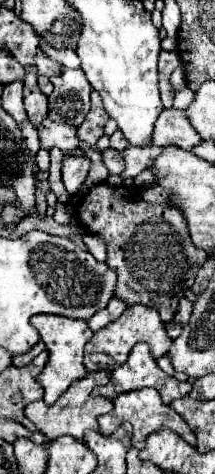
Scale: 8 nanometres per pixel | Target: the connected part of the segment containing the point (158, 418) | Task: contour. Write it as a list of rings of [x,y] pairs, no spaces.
[[[142,388],[142,390],[132,390],[132,392],[126,392],[126,394],[120,394],[116,398],[116,404],[114,404],[114,410],[100,416],[98,418],[98,424],[100,424],[100,432],[104,436],[110,436],[118,430],[118,426],[122,422],[130,422],[134,426],[134,438],[132,438],[132,444],[136,450],[142,450],[144,444],[146,444],[146,438],[162,428],[168,428],[168,430],[174,430],[178,436],[182,436],[190,446],[196,446],[196,436],[194,432],[190,430],[190,426],[184,422],[184,418],[180,414],[176,414],[170,406],[164,406],[164,402],[160,400],[160,394],[152,388]]]

